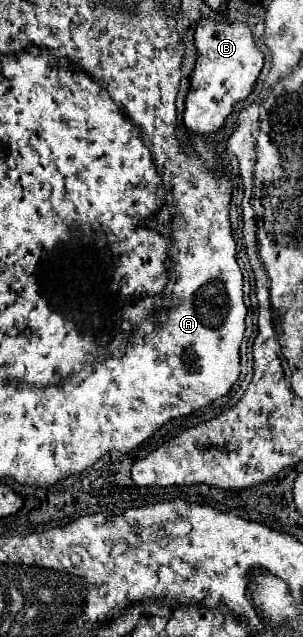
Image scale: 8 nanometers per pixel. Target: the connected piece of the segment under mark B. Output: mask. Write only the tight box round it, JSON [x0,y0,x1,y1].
[184,19,264,137]

